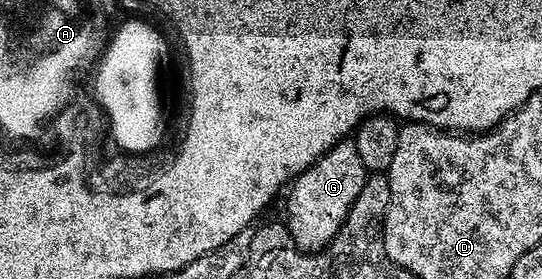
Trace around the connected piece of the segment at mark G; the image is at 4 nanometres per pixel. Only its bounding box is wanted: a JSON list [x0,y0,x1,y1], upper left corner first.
[284,140,368,250]

